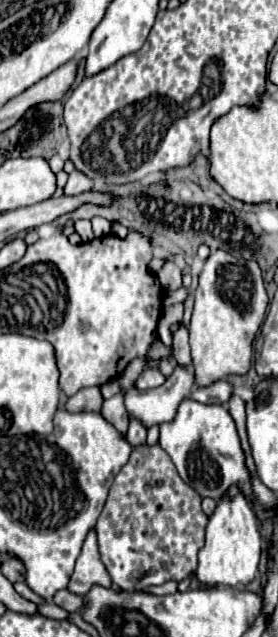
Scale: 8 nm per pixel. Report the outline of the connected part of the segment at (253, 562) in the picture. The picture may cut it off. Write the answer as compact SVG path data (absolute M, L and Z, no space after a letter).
M231 488L227 496L217 504L213 516L209 518L205 532L205 546L199 552L199 566L195 578L203 586L247 586L259 574L261 560L261 534L257 526L257 516L245 496Z

